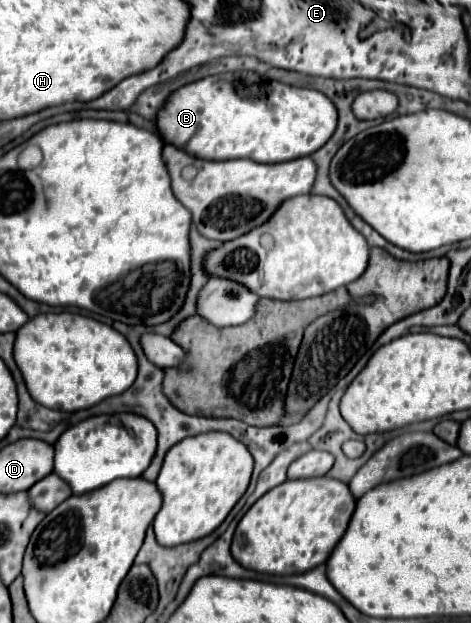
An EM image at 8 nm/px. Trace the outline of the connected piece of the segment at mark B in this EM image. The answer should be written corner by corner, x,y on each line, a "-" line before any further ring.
252,71
222,73
188,83
174,91
158,113
158,129
166,143
202,159
254,159
256,163
282,163
318,151
334,133
338,111
324,95
308,87
292,87
278,81
266,81

